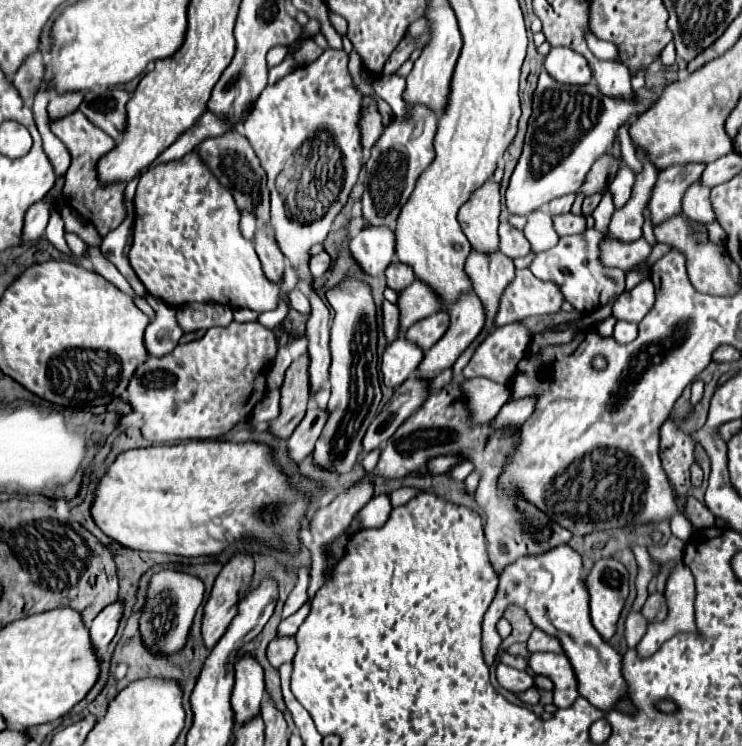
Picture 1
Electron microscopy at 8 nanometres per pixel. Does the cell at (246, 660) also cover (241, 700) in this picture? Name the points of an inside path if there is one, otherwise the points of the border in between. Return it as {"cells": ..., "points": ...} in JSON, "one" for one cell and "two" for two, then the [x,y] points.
{"cells":"one","points":[[243,680]]}

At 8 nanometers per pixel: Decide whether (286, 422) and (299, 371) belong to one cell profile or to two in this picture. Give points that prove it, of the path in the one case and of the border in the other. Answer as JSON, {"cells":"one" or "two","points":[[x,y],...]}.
{"cells":"one","points":[[285,421],[294,406]]}

